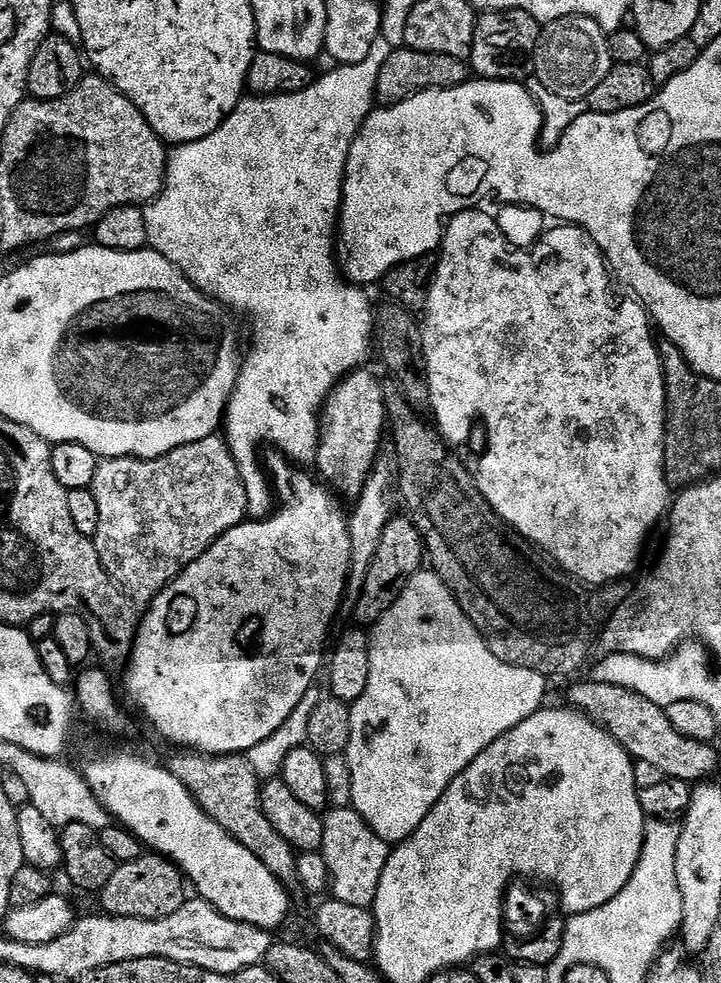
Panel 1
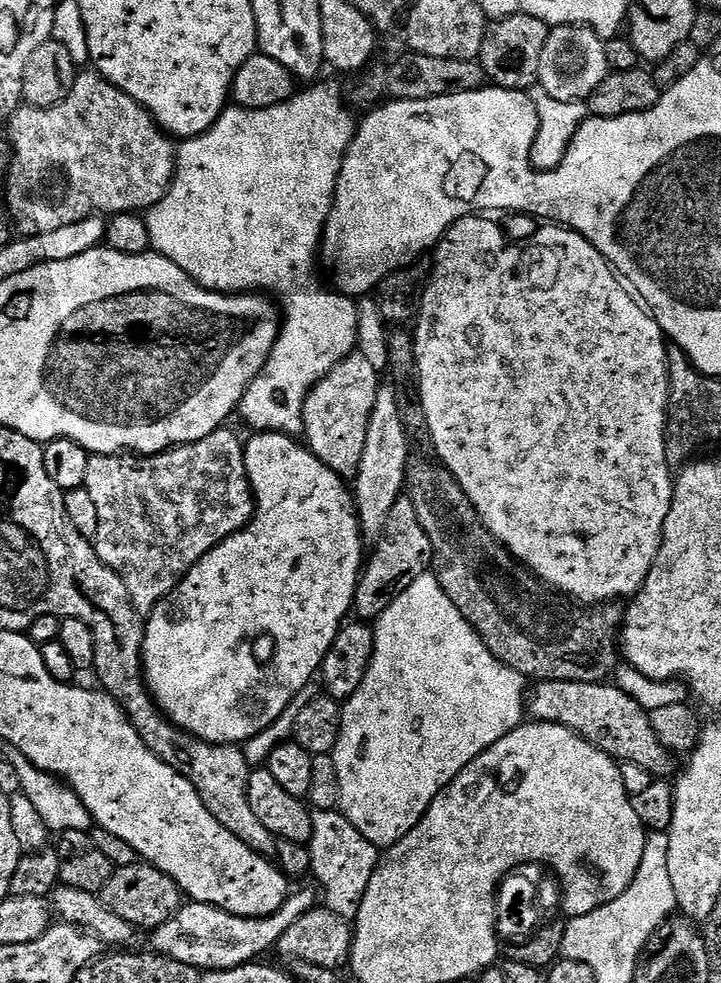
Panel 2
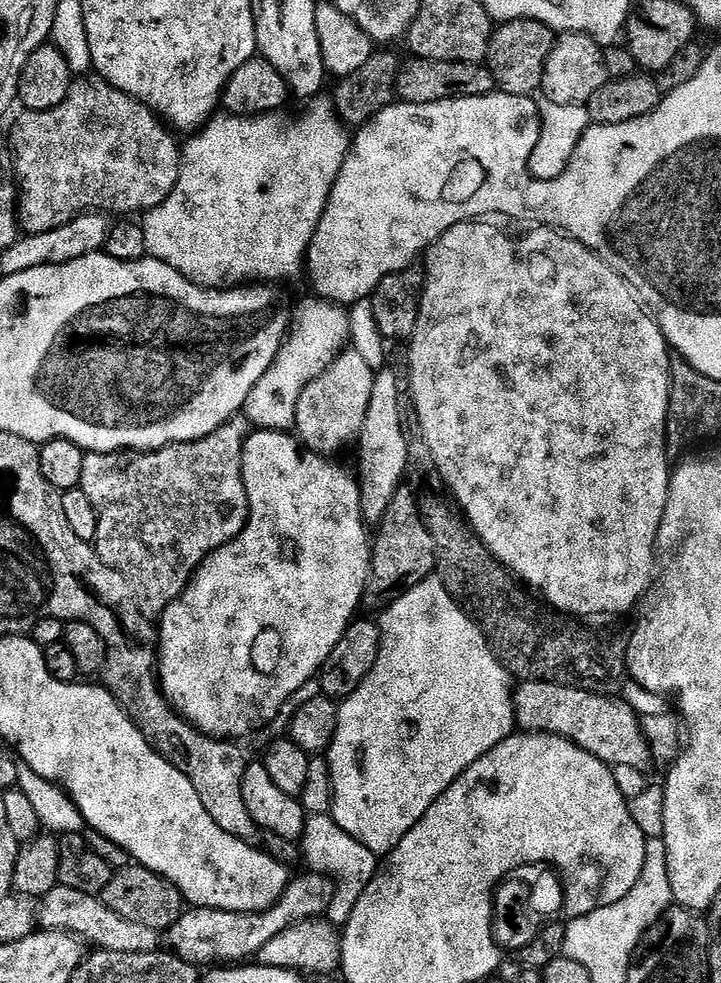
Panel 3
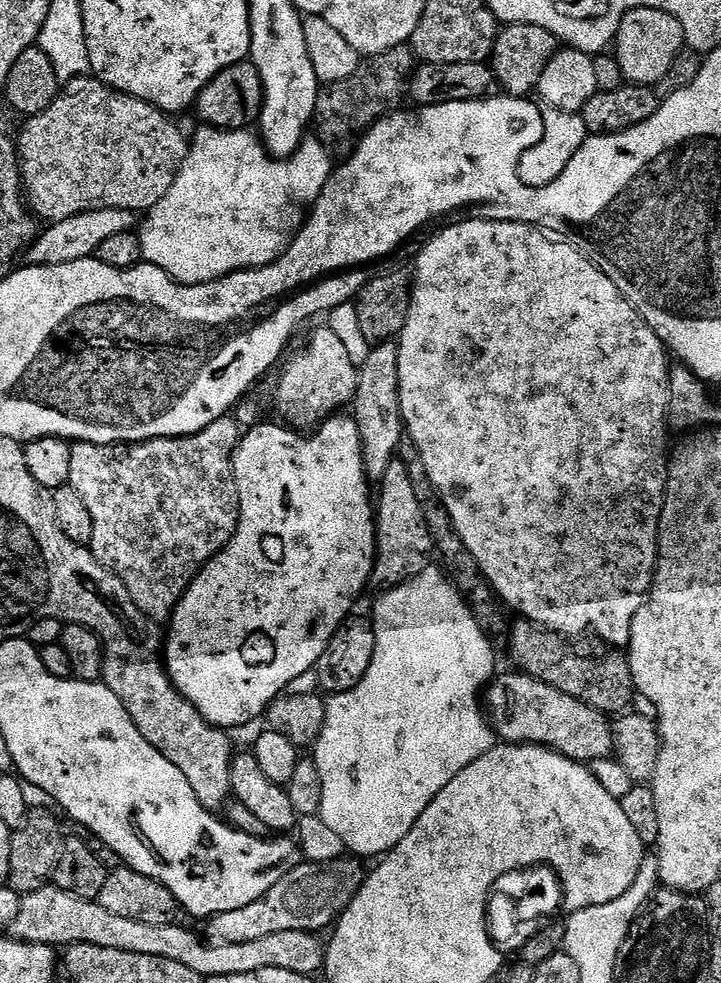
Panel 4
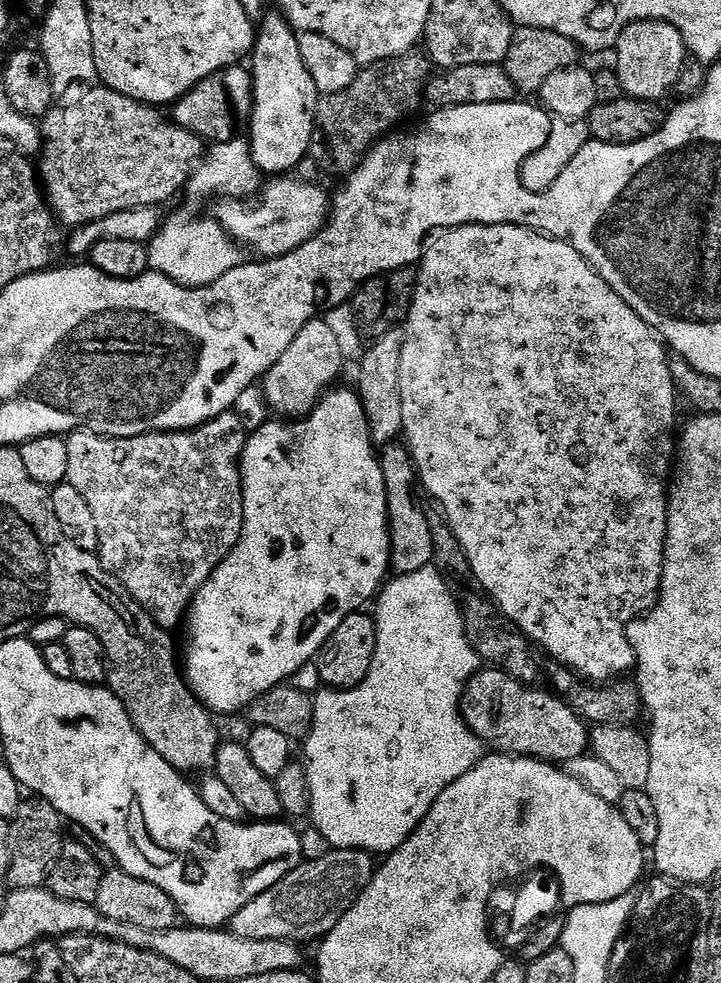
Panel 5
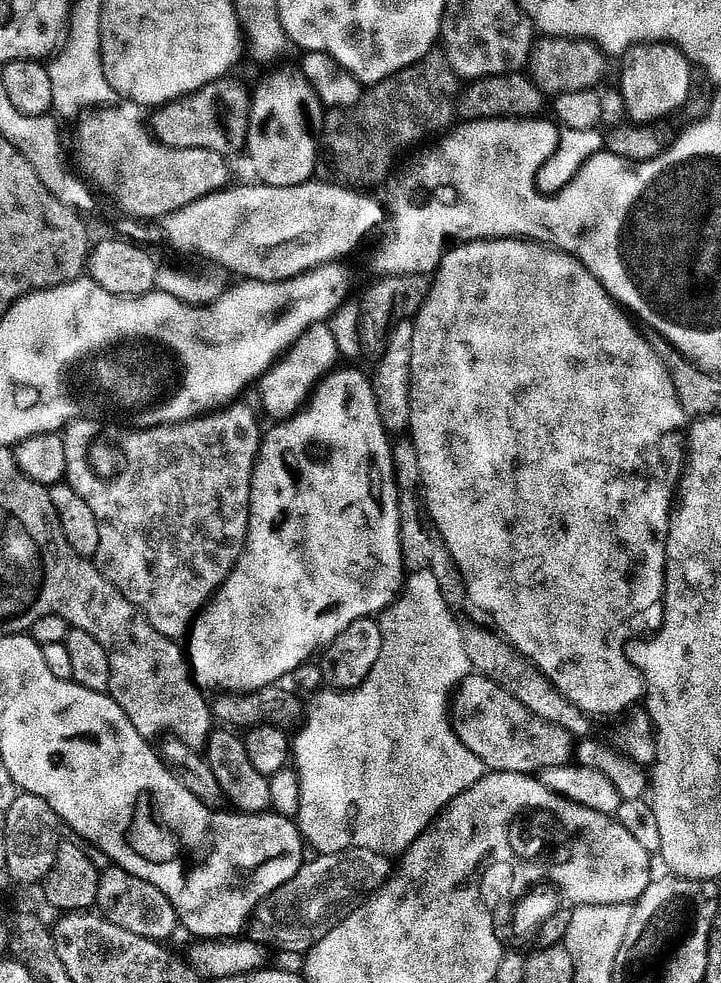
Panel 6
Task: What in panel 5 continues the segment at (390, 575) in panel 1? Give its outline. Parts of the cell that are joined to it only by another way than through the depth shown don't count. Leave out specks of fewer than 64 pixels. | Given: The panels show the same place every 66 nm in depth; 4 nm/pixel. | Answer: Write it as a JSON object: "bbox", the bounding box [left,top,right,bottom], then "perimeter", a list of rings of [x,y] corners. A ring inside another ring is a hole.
{"bbox":[380,444,437,576],"perimeter":[[[399,444],[387,445],[380,454],[380,465],[383,468],[383,482],[386,486],[388,499],[388,533],[392,547],[393,573],[405,576],[429,567],[432,559],[437,555],[434,550],[434,538],[428,521],[429,513],[420,509],[416,501],[416,488],[418,492],[418,473],[407,447]]]}

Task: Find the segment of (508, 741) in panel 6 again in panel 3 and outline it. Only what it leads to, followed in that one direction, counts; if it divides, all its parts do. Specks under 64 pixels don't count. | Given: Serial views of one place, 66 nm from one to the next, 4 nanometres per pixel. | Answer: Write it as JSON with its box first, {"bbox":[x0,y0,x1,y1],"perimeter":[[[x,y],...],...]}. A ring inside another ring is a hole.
{"bbox":[512,680,653,769],"perimeter":[[[526,680],[519,687],[515,689],[512,705],[517,725],[524,732],[545,732],[548,736],[566,738],[612,768],[634,766],[647,769],[653,763],[648,741],[644,739],[641,717],[627,700],[599,696],[581,688],[551,684],[545,680]]]}

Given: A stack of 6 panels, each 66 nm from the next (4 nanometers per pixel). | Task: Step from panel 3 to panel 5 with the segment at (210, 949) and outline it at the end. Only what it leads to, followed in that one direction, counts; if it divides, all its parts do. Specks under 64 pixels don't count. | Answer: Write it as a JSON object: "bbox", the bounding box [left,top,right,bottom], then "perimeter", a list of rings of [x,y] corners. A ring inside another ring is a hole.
{"bbox":[230,848,378,942],"perimeter":[[[338,848],[335,850],[325,851],[324,856],[316,860],[305,859],[297,868],[292,868],[284,877],[270,890],[258,894],[230,922],[230,930],[238,938],[278,938],[279,940],[292,940],[294,942],[304,940],[315,941],[323,937],[333,926],[336,921],[343,918],[346,910],[354,906],[354,902],[366,890],[366,886],[372,880],[373,874],[376,873],[378,864],[373,853],[362,852],[358,848]]]}

